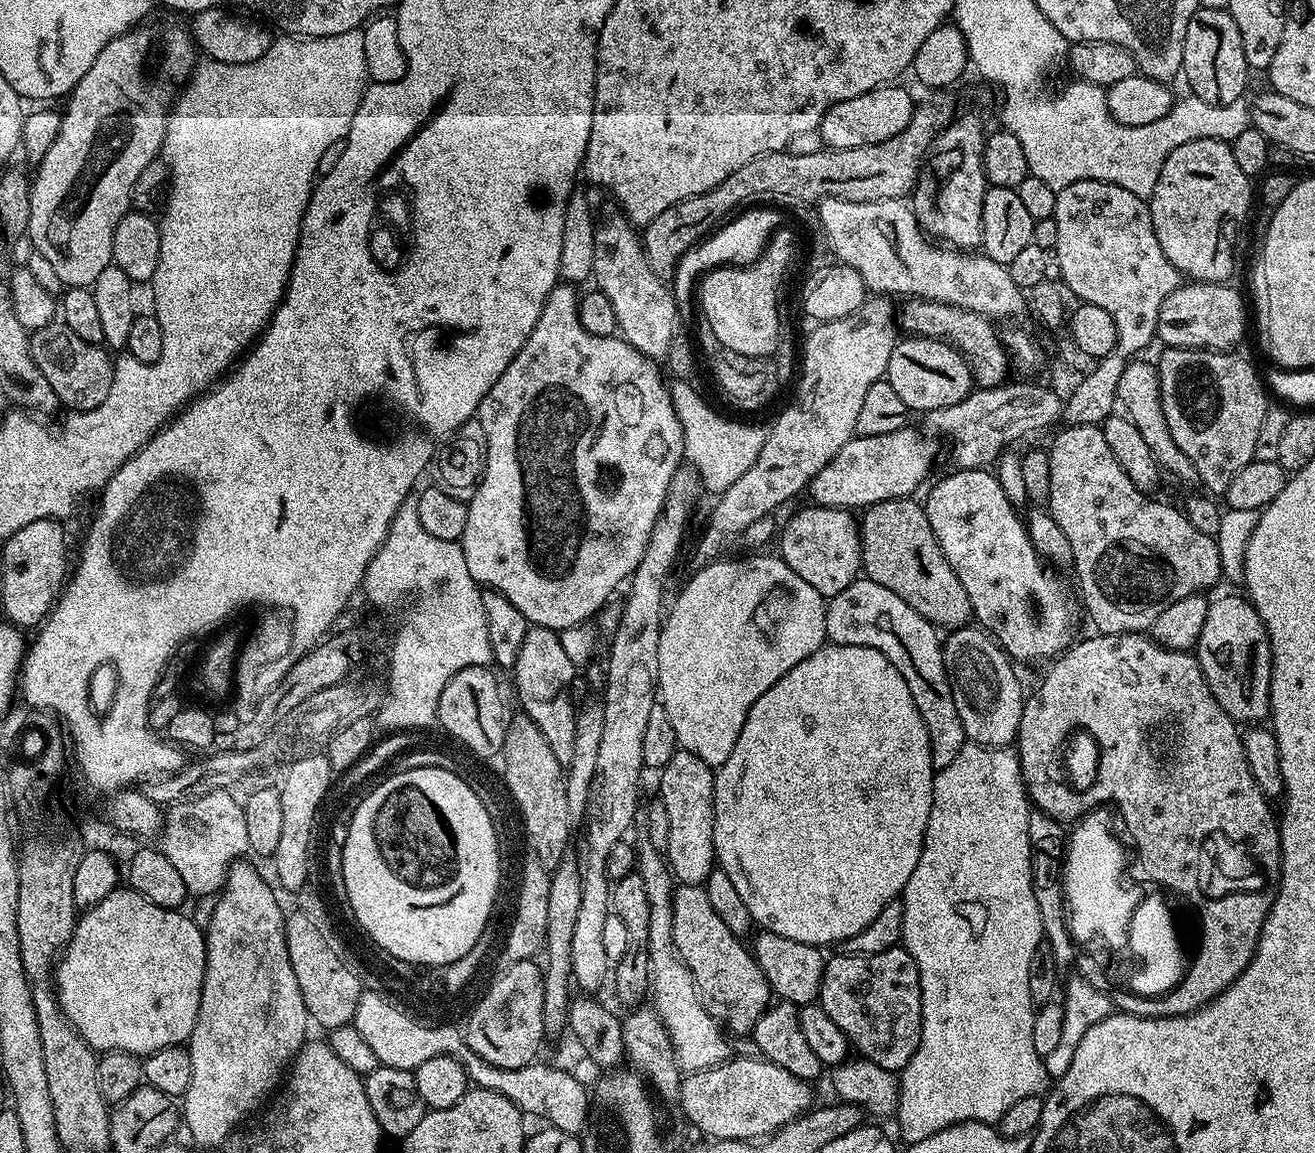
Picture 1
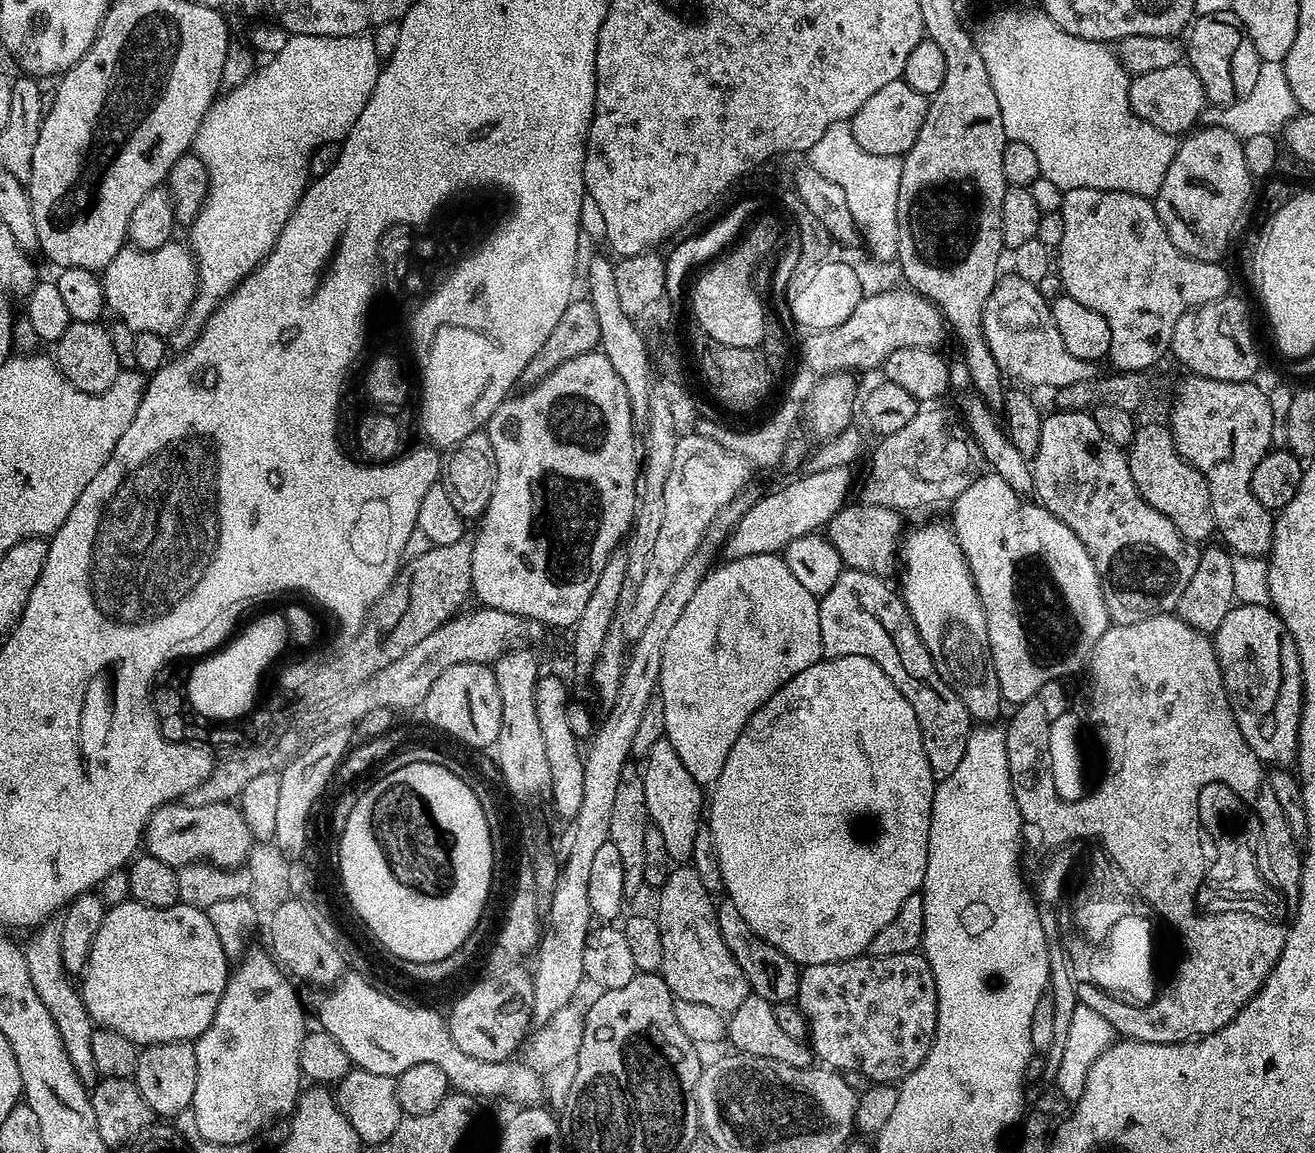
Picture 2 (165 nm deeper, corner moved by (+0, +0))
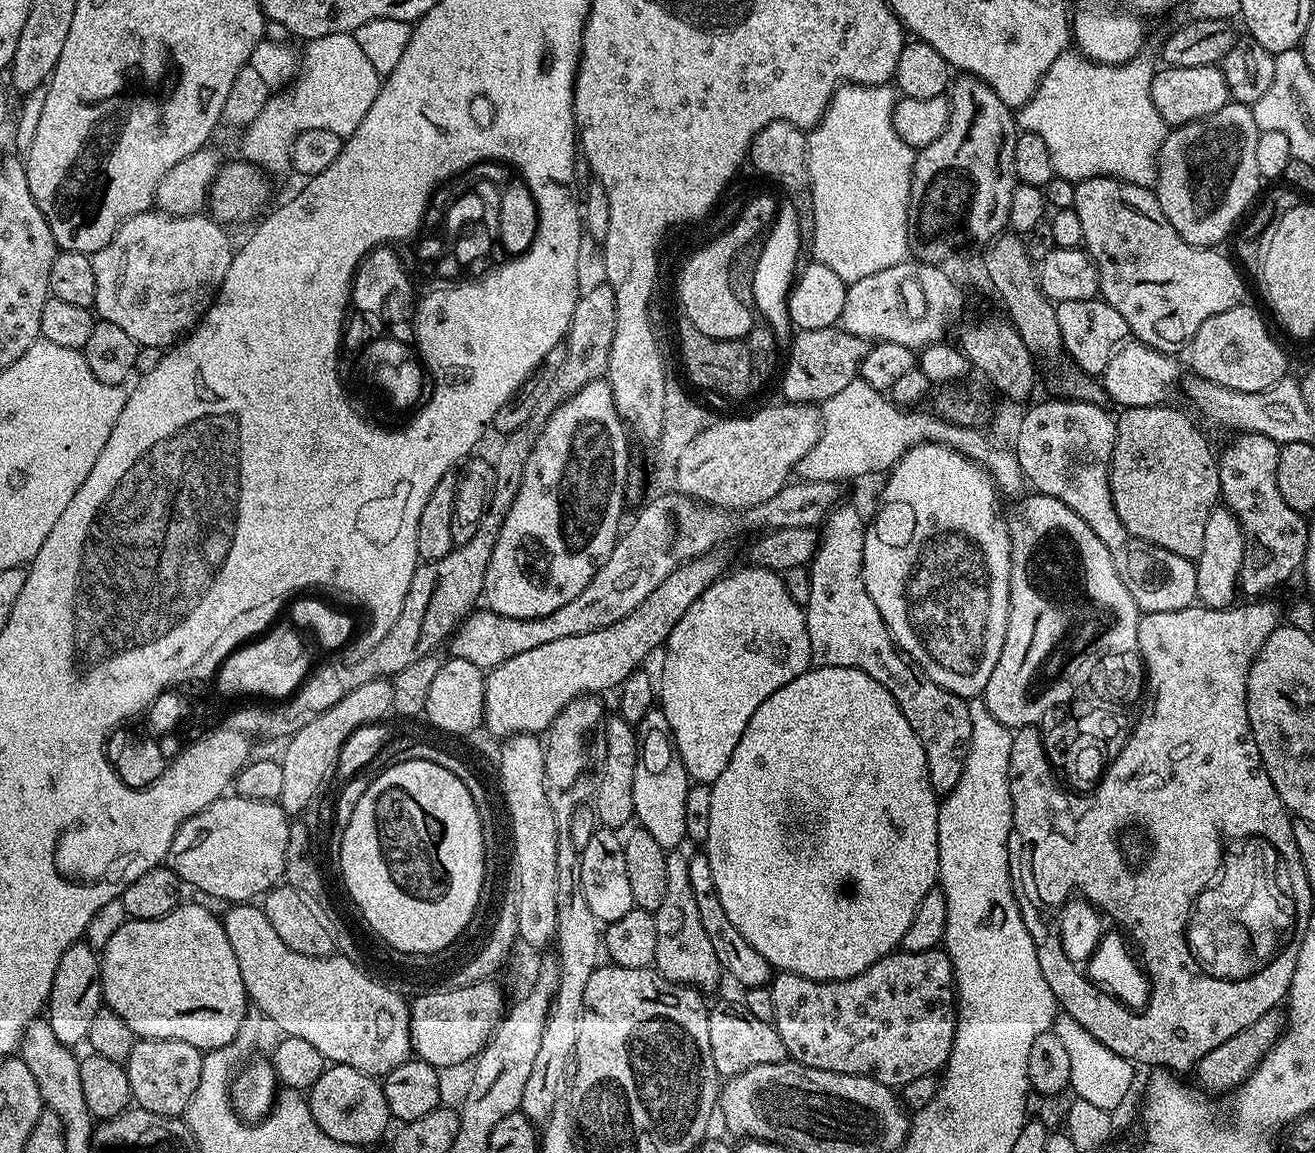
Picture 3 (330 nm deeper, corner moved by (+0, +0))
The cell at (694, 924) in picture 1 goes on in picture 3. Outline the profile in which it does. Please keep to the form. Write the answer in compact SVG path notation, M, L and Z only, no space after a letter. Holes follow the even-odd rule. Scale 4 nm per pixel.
M672 850L666 858L666 898L654 913L657 926L654 968L675 984L687 984L690 988L699 988L701 993L709 994L719 986L722 969L718 954L714 954L714 946L710 946L710 937L706 930L702 930L702 918L694 902L694 890L690 888L688 856L682 853Z

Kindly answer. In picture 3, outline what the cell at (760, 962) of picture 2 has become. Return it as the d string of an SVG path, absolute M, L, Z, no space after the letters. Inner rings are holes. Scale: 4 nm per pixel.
M694 854L688 856L690 866L690 888L694 890L694 902L698 906L698 915L702 918L702 930L710 937L710 946L714 946L714 954L718 954L718 962L725 973L728 972L741 984L741 989L762 988L771 981L774 975L772 965L734 930L730 918L726 915L725 908L722 907L722 898L718 898L718 886L714 886L714 874L710 870L710 862L707 855Z

